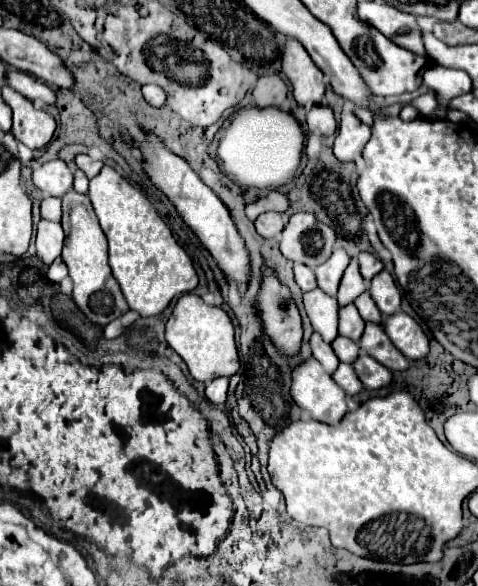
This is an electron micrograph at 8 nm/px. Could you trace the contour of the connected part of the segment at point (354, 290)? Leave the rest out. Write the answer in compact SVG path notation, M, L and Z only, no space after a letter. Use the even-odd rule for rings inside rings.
M351 260L351 264L347 266L347 270L345 270L343 278L341 278L341 284L339 284L339 294L337 294L339 306L355 302L355 298L365 290L367 290L367 286L365 286L365 280L363 280L363 276L359 272L359 262Z

